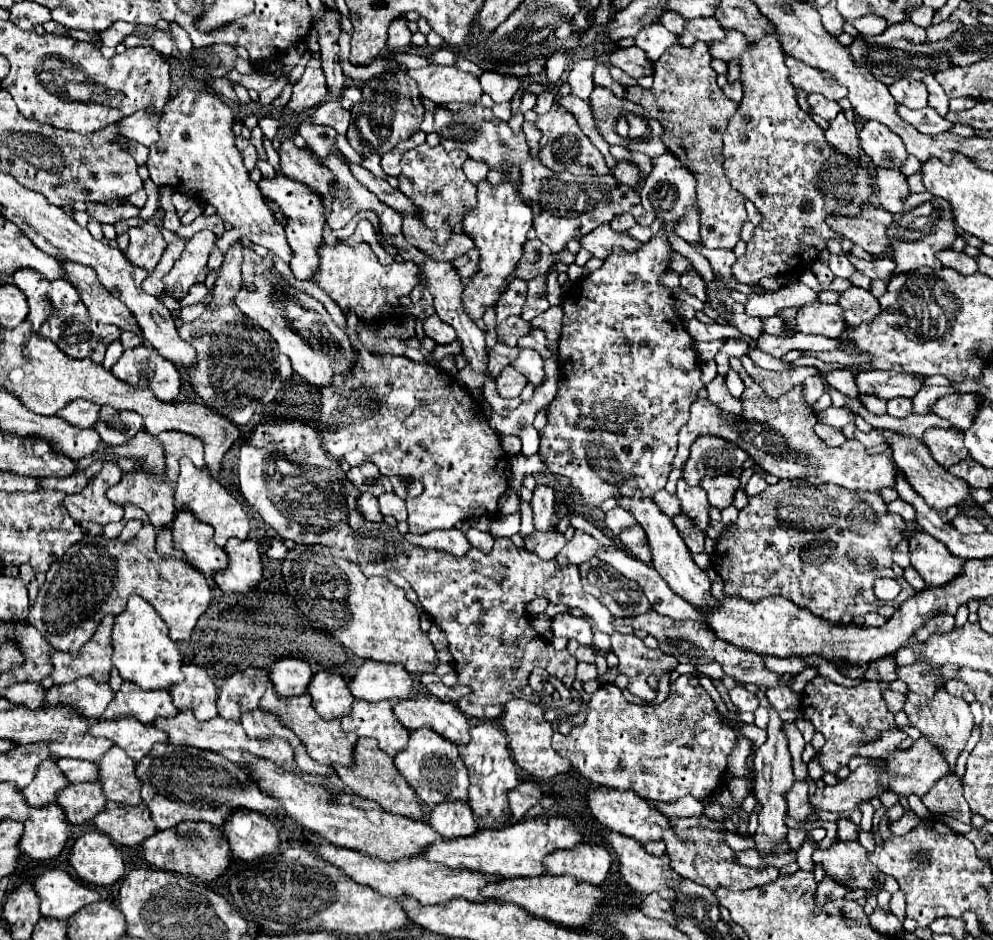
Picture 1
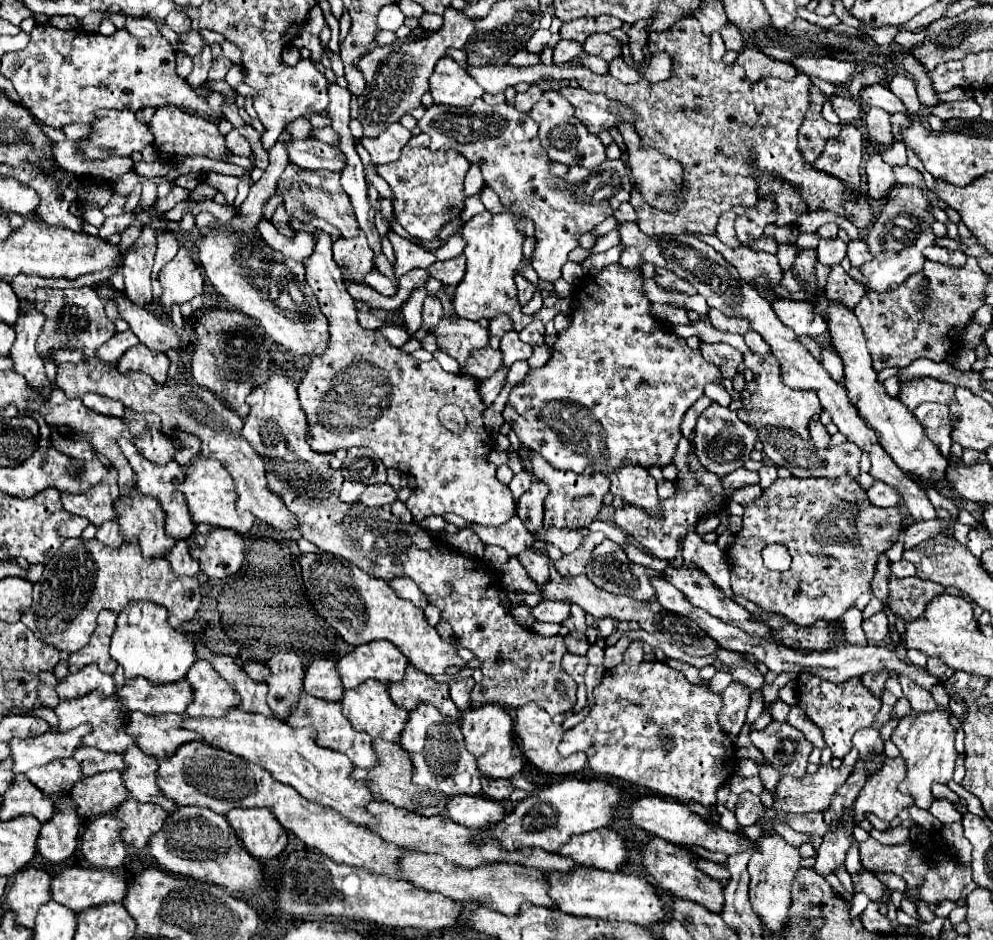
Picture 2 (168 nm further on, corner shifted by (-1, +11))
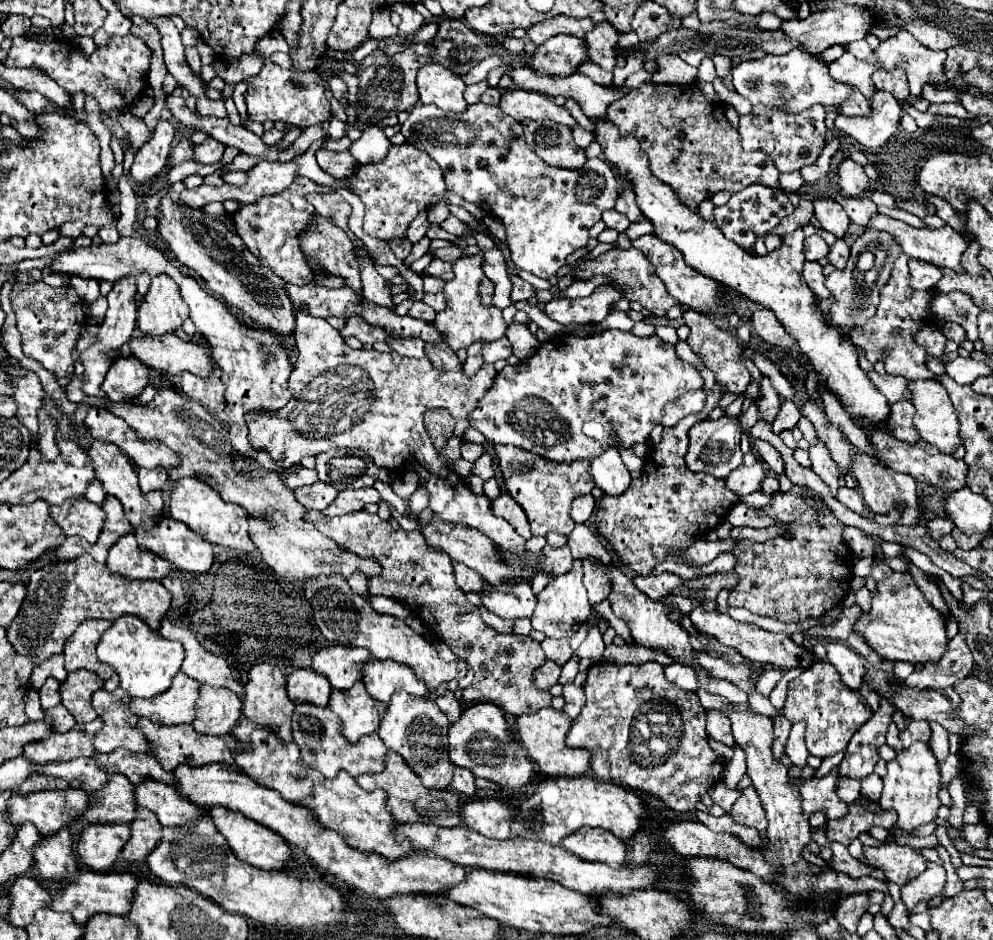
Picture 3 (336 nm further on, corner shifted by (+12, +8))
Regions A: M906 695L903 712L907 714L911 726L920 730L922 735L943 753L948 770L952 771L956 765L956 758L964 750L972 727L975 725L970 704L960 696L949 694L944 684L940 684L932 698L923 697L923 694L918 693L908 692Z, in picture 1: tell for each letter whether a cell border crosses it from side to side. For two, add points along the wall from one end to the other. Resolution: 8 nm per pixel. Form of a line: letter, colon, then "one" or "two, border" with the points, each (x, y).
A: one

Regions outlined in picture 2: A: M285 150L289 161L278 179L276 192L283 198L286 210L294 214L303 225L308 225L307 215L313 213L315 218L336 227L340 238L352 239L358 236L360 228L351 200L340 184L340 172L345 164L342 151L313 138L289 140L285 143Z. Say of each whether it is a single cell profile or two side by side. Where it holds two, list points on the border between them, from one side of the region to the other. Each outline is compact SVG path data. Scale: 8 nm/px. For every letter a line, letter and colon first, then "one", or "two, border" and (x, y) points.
A: two, border (288, 163), (294, 163), (302, 168), (328, 169), (339, 172)

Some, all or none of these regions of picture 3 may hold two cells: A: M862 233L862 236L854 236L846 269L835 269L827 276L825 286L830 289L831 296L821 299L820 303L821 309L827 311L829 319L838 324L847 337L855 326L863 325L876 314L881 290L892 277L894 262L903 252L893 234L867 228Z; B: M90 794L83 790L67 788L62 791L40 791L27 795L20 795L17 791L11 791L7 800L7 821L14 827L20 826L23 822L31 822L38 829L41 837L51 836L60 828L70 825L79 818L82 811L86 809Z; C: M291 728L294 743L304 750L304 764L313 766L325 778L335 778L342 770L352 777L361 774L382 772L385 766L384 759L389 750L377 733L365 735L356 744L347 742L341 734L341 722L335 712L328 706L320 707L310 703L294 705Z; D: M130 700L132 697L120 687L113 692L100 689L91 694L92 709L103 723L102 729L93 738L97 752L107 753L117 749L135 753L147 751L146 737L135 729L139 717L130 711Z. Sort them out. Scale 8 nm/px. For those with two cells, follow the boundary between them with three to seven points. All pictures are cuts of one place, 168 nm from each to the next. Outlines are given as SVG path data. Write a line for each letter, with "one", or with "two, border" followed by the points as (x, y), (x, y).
A: one
B: one
C: one
D: one

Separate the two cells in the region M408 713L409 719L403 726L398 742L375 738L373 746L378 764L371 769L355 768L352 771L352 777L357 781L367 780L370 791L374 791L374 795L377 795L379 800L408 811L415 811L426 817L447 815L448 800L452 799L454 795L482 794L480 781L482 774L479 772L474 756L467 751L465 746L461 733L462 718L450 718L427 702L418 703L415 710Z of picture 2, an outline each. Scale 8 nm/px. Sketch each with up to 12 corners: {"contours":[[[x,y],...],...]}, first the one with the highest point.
{"contours":[[[427,702],[408,713],[398,743],[414,785],[482,794],[462,718]],[[375,738],[378,764],[355,768],[379,800],[426,817],[447,815],[439,791],[414,785],[400,743]]]}

